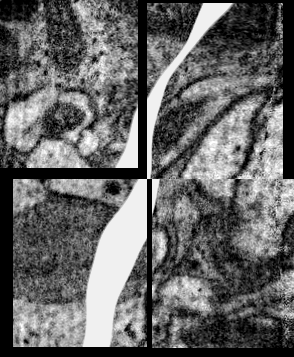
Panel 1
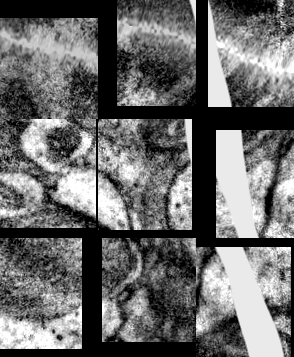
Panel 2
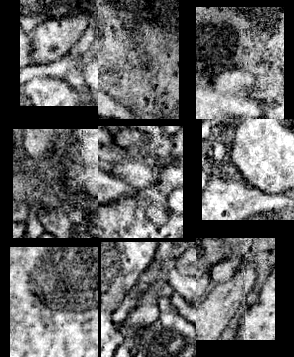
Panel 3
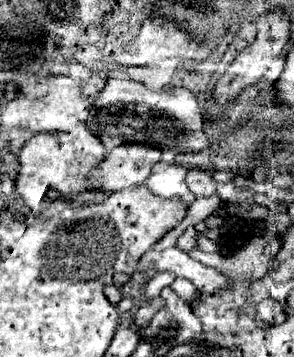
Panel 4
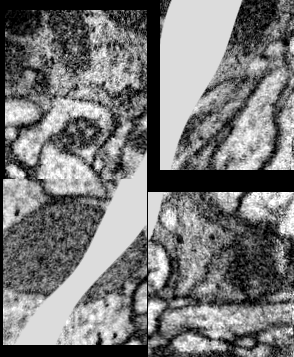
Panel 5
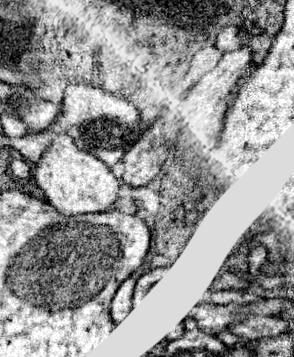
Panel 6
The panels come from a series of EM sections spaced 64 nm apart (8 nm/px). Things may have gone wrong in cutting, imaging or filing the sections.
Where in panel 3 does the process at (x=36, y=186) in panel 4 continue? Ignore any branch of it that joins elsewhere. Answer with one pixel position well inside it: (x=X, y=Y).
(x=275, y=160)

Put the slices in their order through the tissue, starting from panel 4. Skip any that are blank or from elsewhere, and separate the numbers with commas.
4, 3, 6, 5, 1, 2

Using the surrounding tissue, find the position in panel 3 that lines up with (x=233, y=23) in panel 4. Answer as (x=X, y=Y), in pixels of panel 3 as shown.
(x=206, y=256)

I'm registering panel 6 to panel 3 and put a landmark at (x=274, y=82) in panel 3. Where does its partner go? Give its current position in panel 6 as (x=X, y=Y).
(x=80, y=69)

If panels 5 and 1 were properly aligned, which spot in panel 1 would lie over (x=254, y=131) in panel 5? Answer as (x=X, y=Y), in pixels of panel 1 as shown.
(x=221, y=139)

